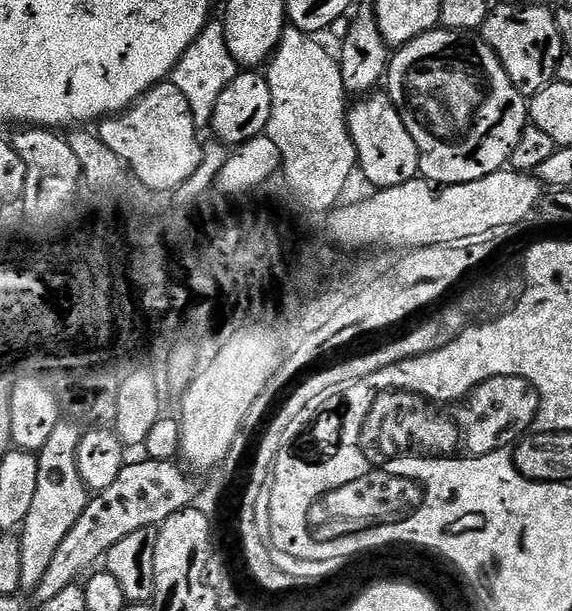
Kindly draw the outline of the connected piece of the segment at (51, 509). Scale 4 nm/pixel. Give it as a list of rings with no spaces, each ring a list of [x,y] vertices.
[[[60,422],[49,435],[42,449],[37,452],[37,492],[33,506],[21,525],[21,582],[23,588],[33,590],[41,582],[45,570],[49,570],[49,562],[57,546],[61,546],[61,538],[73,530],[73,522],[81,518],[89,499],[87,488],[83,484],[81,474],[77,470],[77,446],[81,442],[83,432],[75,422]]]

